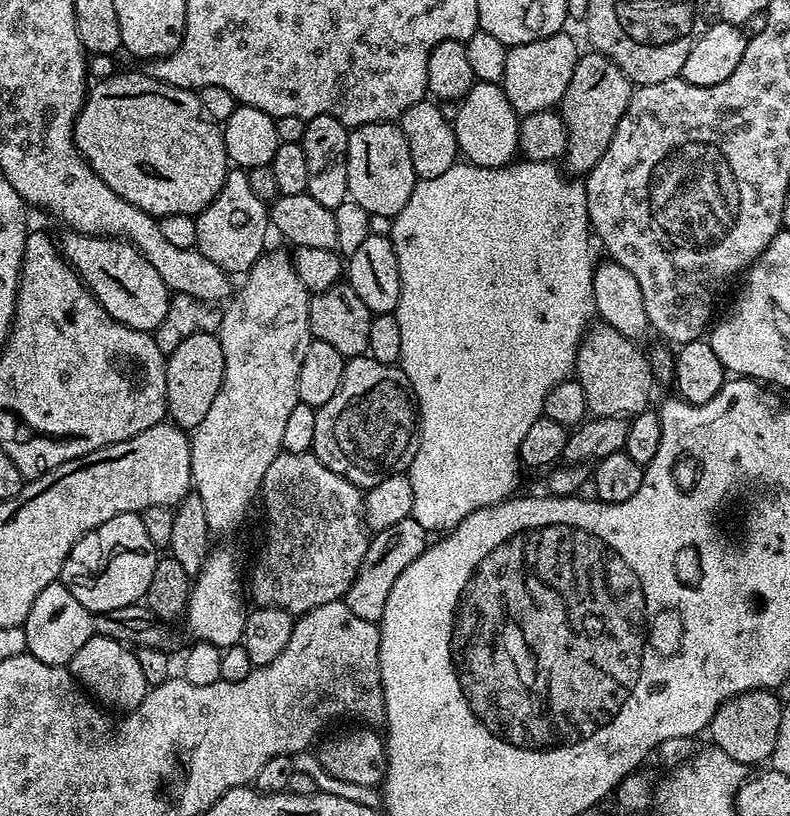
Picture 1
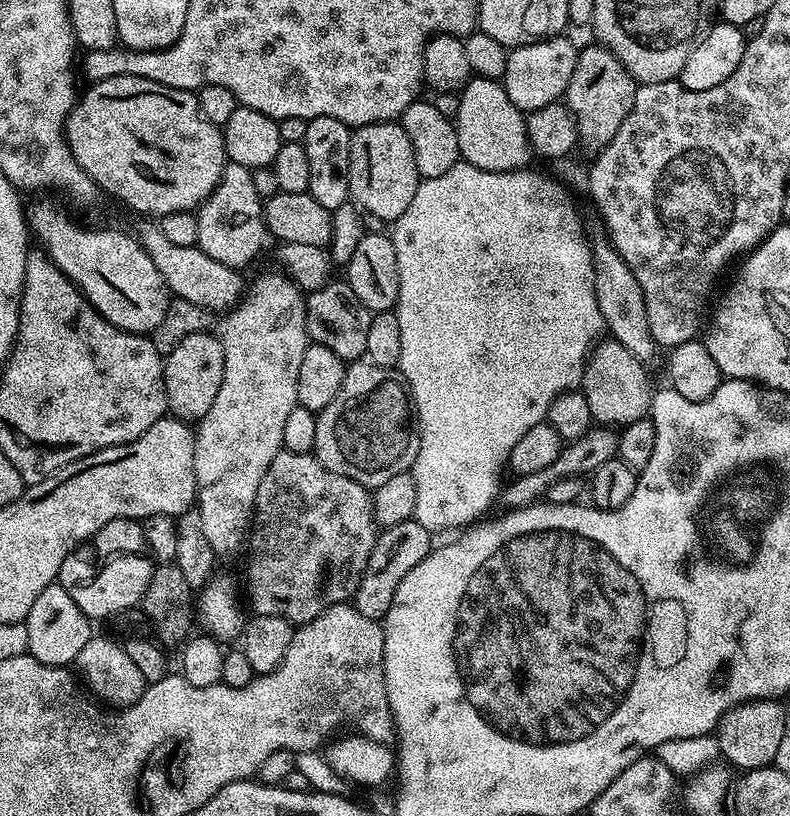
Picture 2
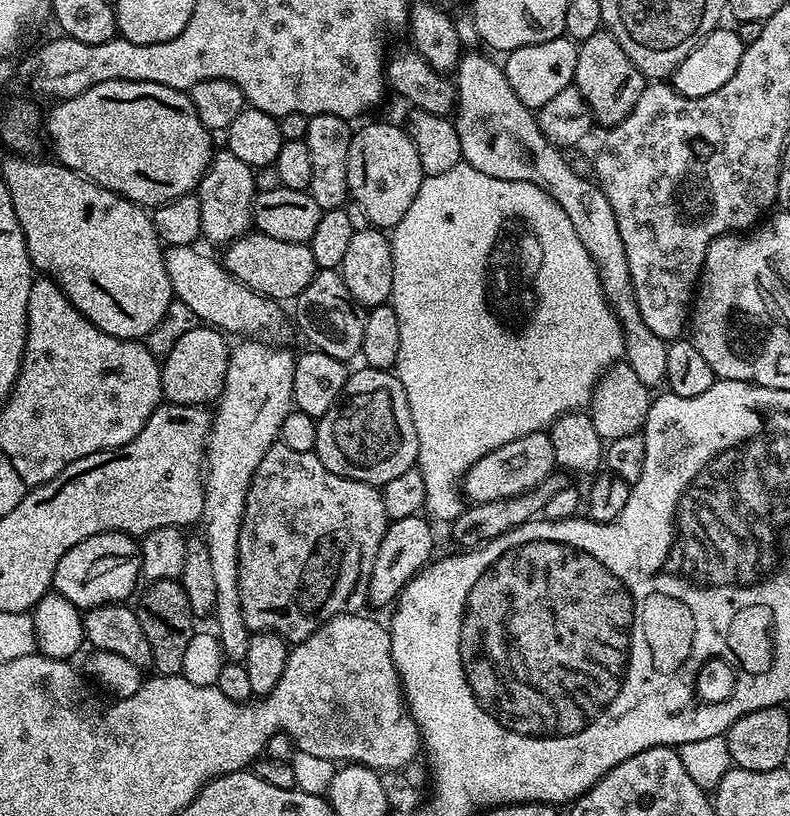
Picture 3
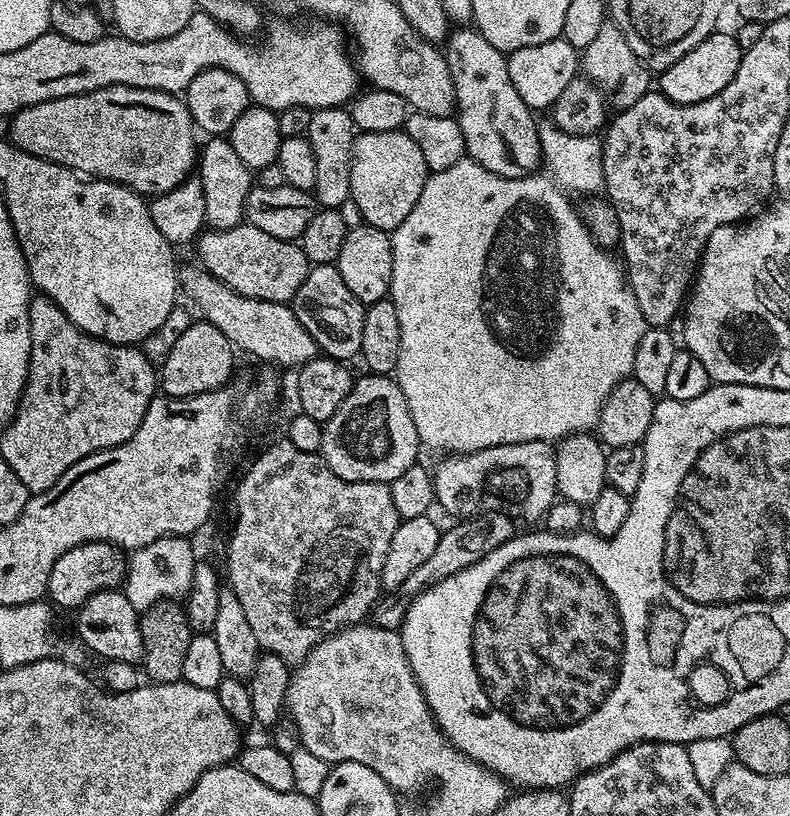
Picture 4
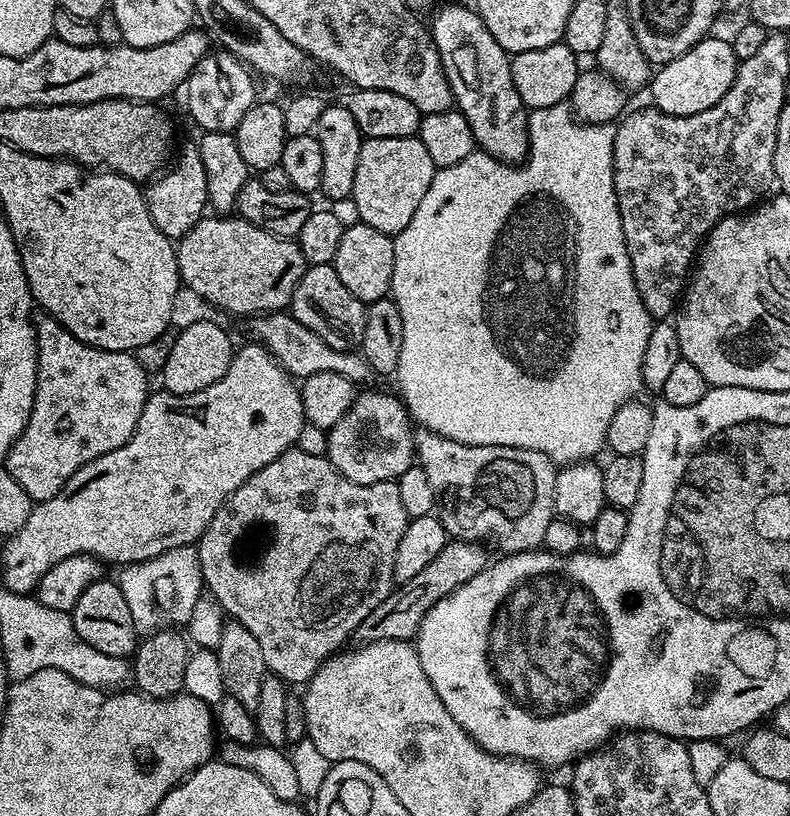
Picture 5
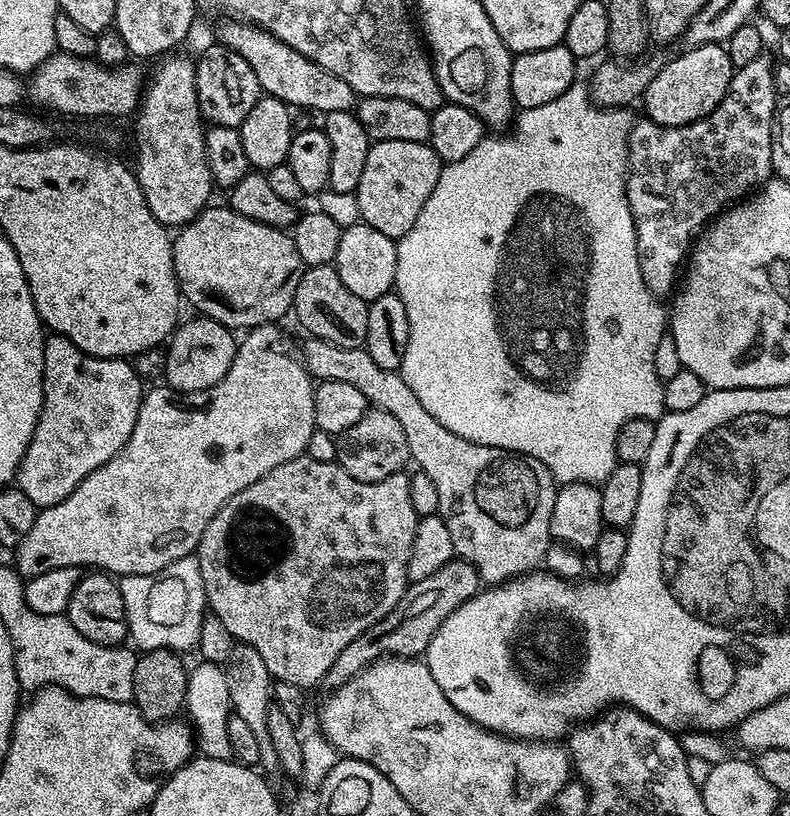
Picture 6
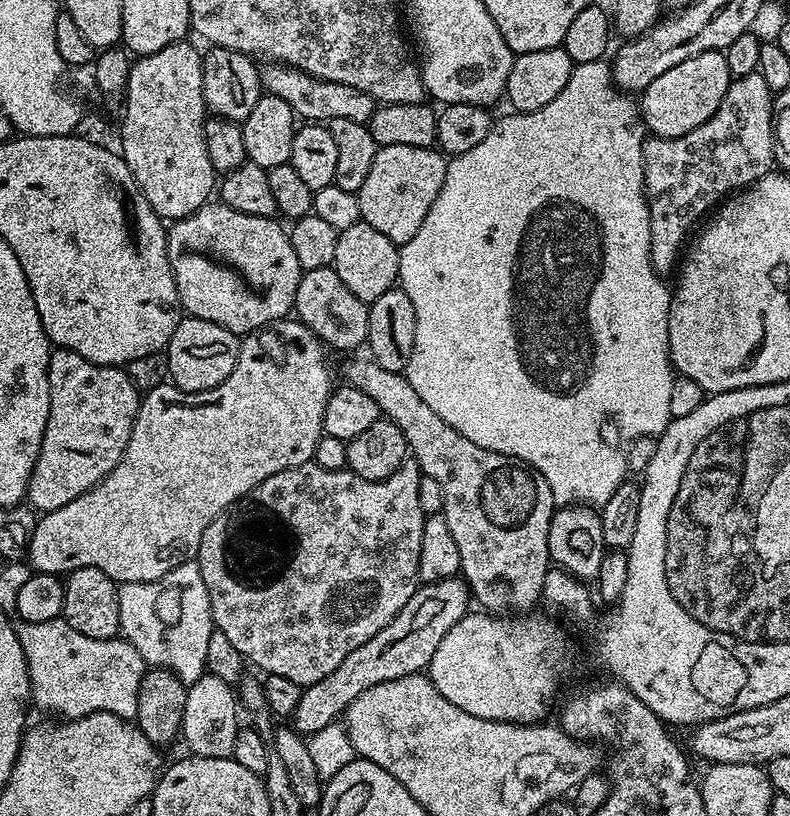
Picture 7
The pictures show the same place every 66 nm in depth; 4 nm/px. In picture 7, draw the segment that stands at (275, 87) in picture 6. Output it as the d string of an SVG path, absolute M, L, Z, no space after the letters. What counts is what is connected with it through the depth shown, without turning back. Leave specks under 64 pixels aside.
M270 66L263 71L262 86L271 96L282 98L288 102L297 117L311 123L327 123L334 118L348 118L359 124L369 123L374 111L377 109L377 101L365 91L357 90L354 86L342 83L326 82L324 79L316 80L313 76L306 75L297 68L284 66Z

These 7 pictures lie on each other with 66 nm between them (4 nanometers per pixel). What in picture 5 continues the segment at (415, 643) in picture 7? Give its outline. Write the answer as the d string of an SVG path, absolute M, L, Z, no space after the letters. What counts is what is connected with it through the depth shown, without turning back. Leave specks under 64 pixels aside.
M449 539L446 546L438 553L429 564L426 570L421 570L410 578L410 582L399 589L398 595L387 596L366 618L360 623L358 629L359 639L366 644L373 644L379 640L407 640L411 641L420 628L422 618L442 598L446 598L458 586L470 582L474 574L478 574L490 563L489 549L483 543L475 540Z

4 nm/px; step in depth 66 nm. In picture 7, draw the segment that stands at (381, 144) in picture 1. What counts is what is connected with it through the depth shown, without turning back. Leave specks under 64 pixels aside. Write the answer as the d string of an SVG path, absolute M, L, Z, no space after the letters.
M377 147L374 163L366 174L366 182L362 182L362 190L356 193L361 221L374 226L378 234L386 234L386 238L398 246L410 242L410 238L414 238L414 234L418 234L418 229L422 227L426 214L430 214L430 206L434 206L434 198L438 198L438 190L442 190L447 169L445 153L435 147Z

